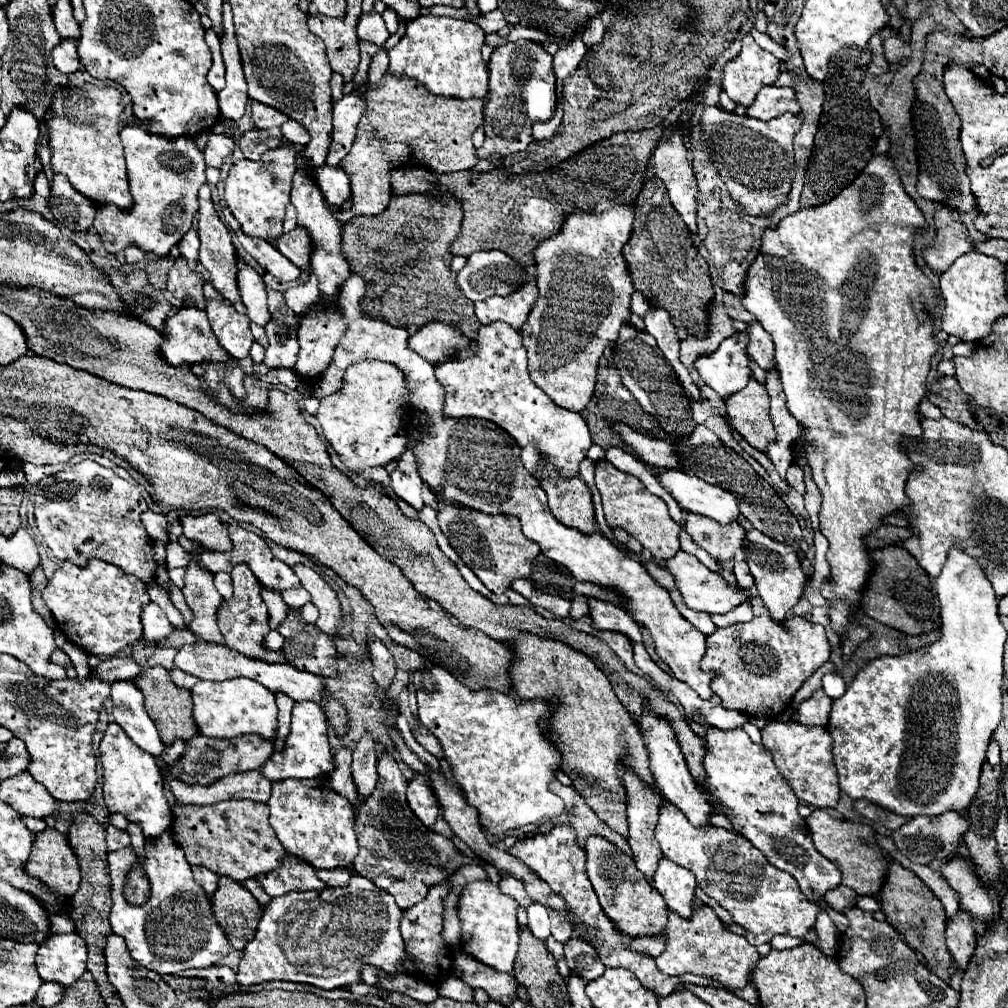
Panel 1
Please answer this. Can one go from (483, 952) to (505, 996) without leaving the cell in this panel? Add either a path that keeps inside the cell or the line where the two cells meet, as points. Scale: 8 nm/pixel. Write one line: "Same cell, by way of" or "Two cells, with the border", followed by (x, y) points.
Two cells, with the border (459, 950), (463, 951), (465, 955), (472, 956), (478, 962), (487, 964), (498, 972), (513, 974)

